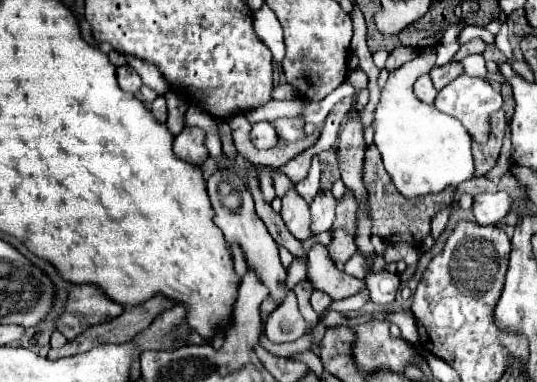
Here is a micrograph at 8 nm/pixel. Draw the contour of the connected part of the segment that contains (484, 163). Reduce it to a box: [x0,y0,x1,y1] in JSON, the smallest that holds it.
[472,112,506,178]

